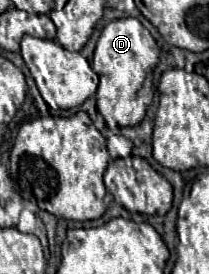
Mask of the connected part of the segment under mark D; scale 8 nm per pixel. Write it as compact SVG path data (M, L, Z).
M134 17L114 19L102 29L94 49L91 66L100 77L96 89L96 107L110 129L138 125L145 118L154 96L152 80L146 79L146 75L156 65L158 65L158 45L150 35L150 31L138 19Z

